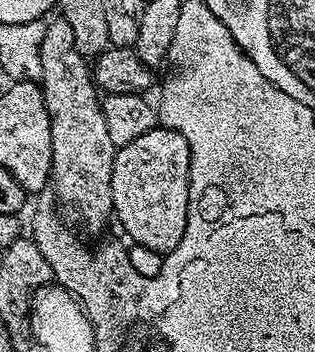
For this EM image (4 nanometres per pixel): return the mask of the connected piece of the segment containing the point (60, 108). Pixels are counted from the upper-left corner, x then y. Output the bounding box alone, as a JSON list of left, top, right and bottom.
[39,17,118,226]

